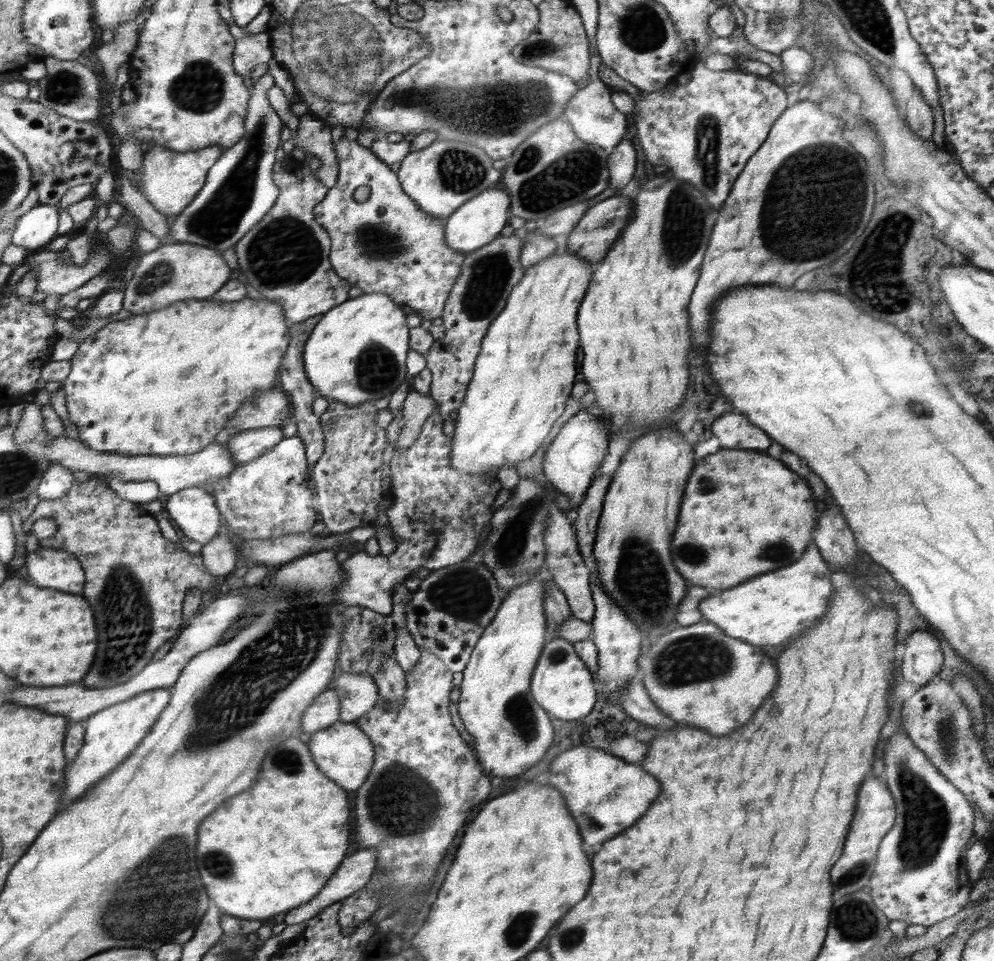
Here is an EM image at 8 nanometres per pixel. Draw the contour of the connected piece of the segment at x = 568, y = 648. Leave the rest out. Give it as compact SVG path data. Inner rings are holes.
M556 637L546 644L538 659L537 668L533 672L532 693L546 712L562 720L578 720L589 715L596 706L599 693L594 689L594 674L588 665L578 656L574 644L563 638Z

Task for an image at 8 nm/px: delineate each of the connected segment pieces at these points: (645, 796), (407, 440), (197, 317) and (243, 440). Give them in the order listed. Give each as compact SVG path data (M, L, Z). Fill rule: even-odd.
M576 746L559 754L550 766L549 785L556 788L570 804L574 820L578 820L578 828L582 828L582 836L586 836L586 852L592 852L592 846L614 838L616 834L630 828L661 794L661 784L654 776L640 766L600 748Z
M410 381L410 390L402 410L404 427L399 434L394 450L399 453L404 452L415 441L425 420L436 407L438 407L437 402L429 395L416 392Z
M244 298L238 302L212 302L212 300L182 300L171 307L144 315L133 315L125 320L118 320L104 326L104 329L89 340L79 343L78 351L69 361L71 371L68 373L62 390L65 392L69 422L78 427L80 440L88 448L99 453L115 453L120 455L178 455L196 454L215 442L217 434L226 429L226 425L237 414L237 410L252 396L271 390L274 380L281 370L281 363L288 351L292 337L289 324L285 320L285 312L278 304L260 298L252 300Z
M265 427L240 431L223 446L229 449L238 465L252 462L254 458L268 452L284 438L278 427Z

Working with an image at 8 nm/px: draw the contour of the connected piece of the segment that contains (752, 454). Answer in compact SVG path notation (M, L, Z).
M732 449L709 454L694 468L680 516L682 520L678 520L678 532L674 534L674 564L678 572L690 580L690 586L726 590L762 572L796 562L806 552L808 544L812 544L812 530L820 512L816 510L810 486L782 462L765 452Z

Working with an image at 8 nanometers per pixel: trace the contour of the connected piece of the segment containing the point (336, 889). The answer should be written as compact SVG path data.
M362 847L356 854L348 856L342 862L338 872L328 880L328 884L320 890L316 898L302 904L300 908L294 908L286 915L284 922L288 926L300 924L320 914L324 908L344 901L346 897L363 888L370 880L375 868L377 868L377 850L372 847Z

